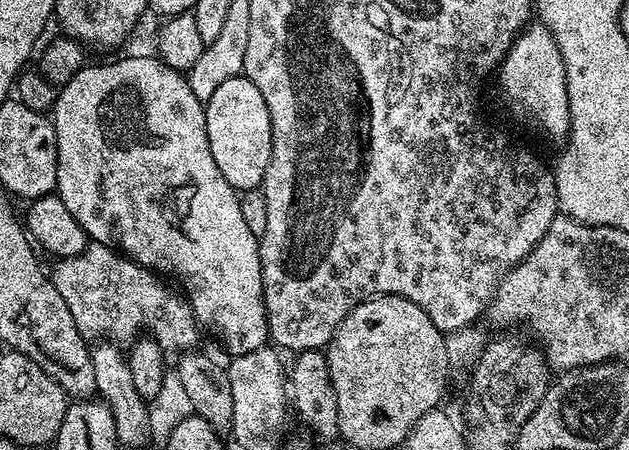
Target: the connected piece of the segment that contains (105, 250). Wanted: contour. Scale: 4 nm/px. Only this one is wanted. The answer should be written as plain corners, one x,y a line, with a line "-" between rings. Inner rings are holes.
91,242
81,255
58,259
55,264
52,278
56,293
72,309
72,321
81,327
87,340
133,341
146,332
152,333
167,353
182,353
199,346
198,319
189,302
177,290
169,291
155,272
127,259
115,248

